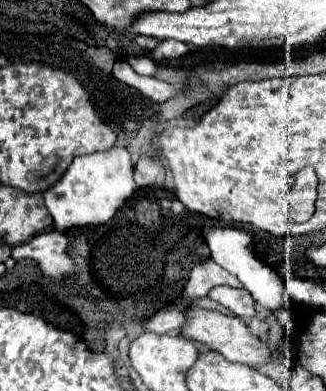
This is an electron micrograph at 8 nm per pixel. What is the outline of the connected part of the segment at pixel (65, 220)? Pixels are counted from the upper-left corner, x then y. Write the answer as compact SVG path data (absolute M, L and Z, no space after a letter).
M112 147L102 153L76 157L62 175L62 179L44 193L44 201L54 219L56 229L66 231L70 227L102 225L110 221L124 205L124 201L132 197L138 189L134 183L132 169L134 167L130 161L130 153L122 147Z

